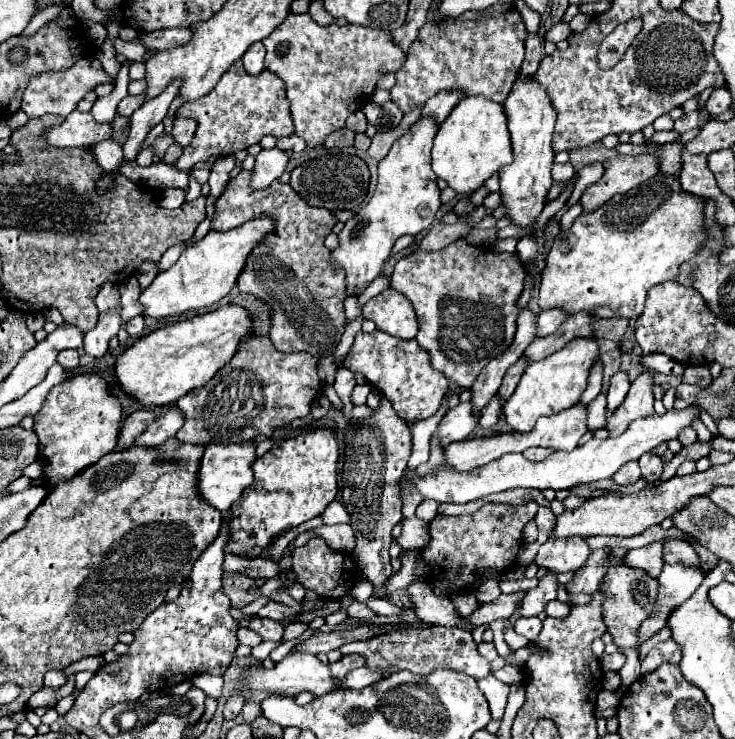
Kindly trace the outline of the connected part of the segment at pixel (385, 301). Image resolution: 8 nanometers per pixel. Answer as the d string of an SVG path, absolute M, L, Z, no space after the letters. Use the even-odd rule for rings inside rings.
M387 288L375 298L371 298L363 306L363 316L367 320L373 320L379 330L389 332L403 340L411 340L419 332L413 306L403 294L399 294L393 288Z

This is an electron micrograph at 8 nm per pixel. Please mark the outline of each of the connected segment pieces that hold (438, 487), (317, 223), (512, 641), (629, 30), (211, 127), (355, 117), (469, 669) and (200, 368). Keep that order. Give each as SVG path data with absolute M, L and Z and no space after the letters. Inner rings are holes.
M689 406L685 410L669 410L663 416L647 416L643 420L635 420L629 424L629 428L617 436L617 438L607 438L607 440L597 440L591 438L585 446L579 446L571 452L553 452L547 456L543 462L529 462L523 458L523 454L505 454L499 460L489 462L487 466L479 466L469 472L455 472L455 470L443 470L437 476L427 474L425 478L419 478L415 472L407 472L407 480L401 480L399 490L405 488L417 488L423 498L431 498L437 502L455 502L455 504L465 504L477 498L483 498L493 492L505 492L511 488L535 488L535 490L571 490L579 484L591 484L599 480L611 478L623 464L631 460L639 460L643 452L653 450L661 442L667 442L671 438L677 438L677 434L689 426L695 418L699 418L697 406Z
M239 172L235 178L229 180L227 188L217 200L215 218L211 222L211 228L225 228L225 226L239 226L241 222L247 222L255 216L267 214L275 220L275 230L265 238L263 244L259 244L253 254L249 256L245 264L245 272L241 272L237 280L237 288L241 292L253 294L257 300L265 302L271 308L271 342L281 352L311 352L313 356L327 356L335 352L337 342L341 340L341 334L345 330L347 318L343 312L343 300L345 300L345 276L329 264L329 250L323 244L325 236L331 234L333 226L337 224L337 218L333 212L327 212L325 208L311 208L305 200L297 196L297 192L289 184L281 184L275 180L267 190L251 190L249 188L251 172Z
M505 620L503 634L505 634L505 642L509 644L509 648L511 648L511 650L519 650L519 648L523 648L523 646L527 646L527 644L529 644L529 640L525 640L523 636L519 636L519 634L513 630L511 620Z
M641 18L629 20L625 24L619 24L599 46L599 54L597 54L597 64L603 70L613 68L625 54L625 50L631 46L633 38L641 32Z
M241 60L231 64L231 68L221 76L217 86L207 96L197 98L193 102L185 102L177 110L177 116L193 118L197 122L197 130L191 144L173 164L183 172L189 172L193 164L205 162L211 156L229 156L239 150L247 150L267 134L275 138L293 134L293 118L289 112L289 100L285 94L283 80L269 70L263 70L257 76L249 76L243 70Z
M355 111L347 120L345 126L355 133L364 133L367 127L367 119L362 111Z
M429 626L423 630L409 630L409 632L391 632L375 636L367 642L349 642L339 650L345 654L363 654L367 658L367 666L371 668L391 668L409 670L413 674L429 674L435 668L453 668L457 672L465 672L477 680L489 676L491 664L477 652L477 644L471 638L471 632L461 628L447 628L447 626Z
M221 306L215 312L195 316L191 320L169 324L165 328L159 328L159 330L147 334L147 336L141 336L133 346L129 346L125 352L121 352L117 356L117 360L115 360L115 380L121 386L125 396L135 398L139 404L143 404L147 408L175 404L181 396L185 396L193 388L201 388L203 384L207 384L215 376L215 372L221 370L233 358L239 342L249 332L251 332L249 314L239 306Z

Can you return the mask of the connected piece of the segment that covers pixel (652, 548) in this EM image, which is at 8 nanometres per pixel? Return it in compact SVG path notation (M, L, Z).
M653 542L649 546L629 550L625 556L625 564L631 568L641 568L649 576L657 578L661 574L661 568L665 566L661 552L663 552L663 542Z

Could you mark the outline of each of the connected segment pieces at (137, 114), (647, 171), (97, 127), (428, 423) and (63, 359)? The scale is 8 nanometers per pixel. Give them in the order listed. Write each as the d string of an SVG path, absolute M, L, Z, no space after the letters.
M173 80L165 88L165 92L161 92L159 96L147 100L141 108L137 108L133 112L133 116L131 116L131 132L129 132L127 142L123 144L125 160L135 160L135 156L141 150L141 144L143 144L145 136L149 134L149 130L167 116L169 104L177 96L179 88L181 88L181 80Z
M651 154L617 156L613 160L607 160L603 166L603 178L597 184L589 186L581 196L583 212L599 208L615 194L625 194L657 174L657 160Z
M71 112L61 126L55 126L45 132L45 138L51 146L93 146L97 142L109 140L113 136L111 122L97 122L91 112Z
M447 402L439 408L439 412L427 420L419 420L413 424L413 454L409 458L409 470L417 468L419 464L429 460L429 440L433 436L433 432L437 430L437 424L441 422L441 418L447 414L449 406Z
M63 350L57 358L57 362L65 368L65 370L73 370L79 366L79 352L77 350Z

